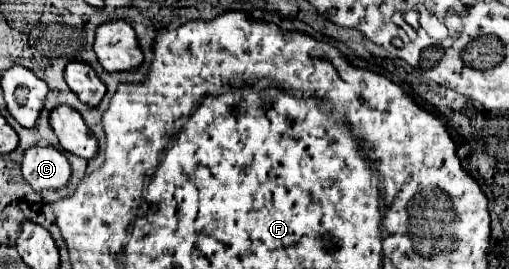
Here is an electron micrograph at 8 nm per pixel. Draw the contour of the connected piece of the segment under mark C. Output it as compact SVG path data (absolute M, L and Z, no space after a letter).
M45 146L45 148L31 148L25 152L21 172L35 192L59 190L67 186L71 166L63 152L59 152L53 146Z

